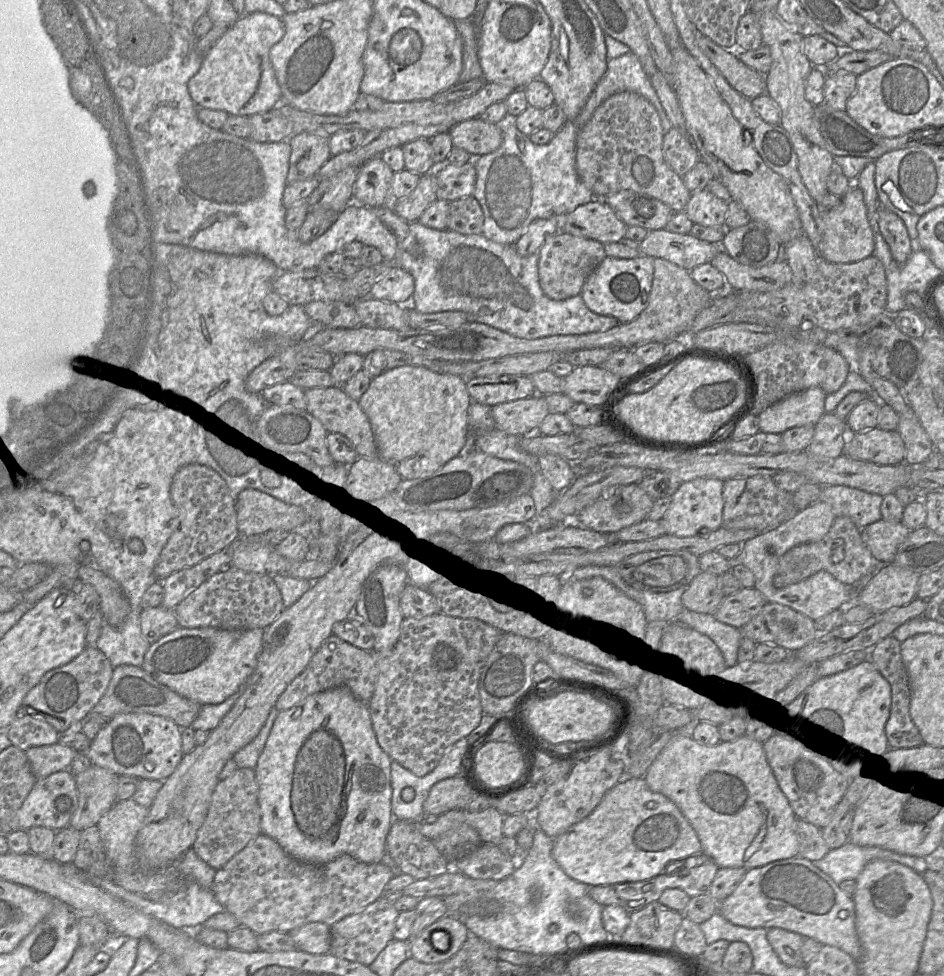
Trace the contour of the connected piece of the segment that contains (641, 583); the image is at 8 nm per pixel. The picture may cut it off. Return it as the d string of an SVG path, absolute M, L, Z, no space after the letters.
M684 550L648 551L625 558L615 565L622 579L637 590L669 592L682 586L689 586L701 573L699 557Z

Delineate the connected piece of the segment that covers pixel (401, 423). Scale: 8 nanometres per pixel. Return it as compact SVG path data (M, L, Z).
M400 366L373 378L358 403L370 421L380 458L392 464L405 480L424 478L438 471L462 453L470 434L468 415L472 399L467 382L423 366Z

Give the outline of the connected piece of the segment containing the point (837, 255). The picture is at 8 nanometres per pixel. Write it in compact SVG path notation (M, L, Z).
M850 182L850 187L841 197L840 204L830 210L820 211L820 242L817 255L831 263L847 264L858 262L873 254L873 231L867 218L867 208L862 190Z

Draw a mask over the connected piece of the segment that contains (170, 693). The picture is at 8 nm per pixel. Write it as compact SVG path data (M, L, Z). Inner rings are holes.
M120 665L114 668L112 678L104 695L88 713L85 720L96 721L102 727L119 714L149 713L170 719L180 728L188 728L197 718L201 707L202 705L160 684L141 667Z

